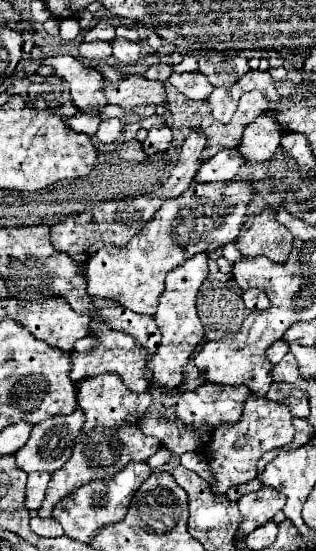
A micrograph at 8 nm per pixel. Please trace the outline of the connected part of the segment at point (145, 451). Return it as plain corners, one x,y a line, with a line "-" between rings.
103,373
95,377
85,377
79,381
79,393
77,393
77,403
85,413
85,425
79,431
79,439
75,443
71,459
51,475
51,483
47,487
47,497
45,503
39,509
41,519
51,519
51,511
63,497
69,497
75,487
87,485
89,481
95,479
105,479
109,475
115,475
121,471
129,461
145,461
157,449
161,443
155,437
147,437
141,433
137,425
131,425
127,421
129,415
145,415
149,405
151,405
151,395
149,391
145,393
133,393
129,391
121,377
115,373

